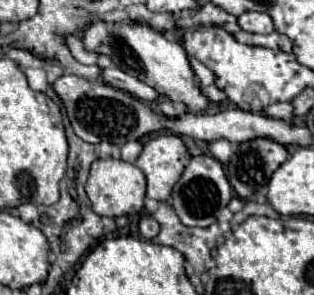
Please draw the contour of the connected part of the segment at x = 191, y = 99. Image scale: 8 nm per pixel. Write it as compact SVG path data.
M94 21L84 31L84 45L88 51L96 51L112 57L116 67L122 67L122 71L126 71L128 75L134 75L142 83L150 85L152 89L158 91L158 95L164 95L174 103L184 103L194 113L202 113L212 105L212 101L202 93L196 81L194 69L190 65L184 47L178 41L166 39L162 33L154 31L144 23L130 27L124 23Z

